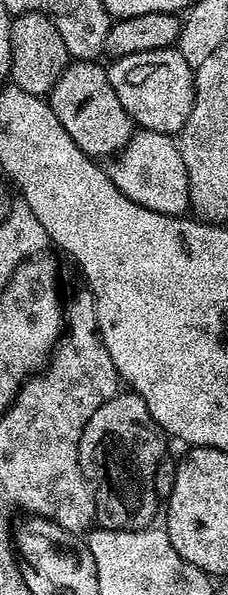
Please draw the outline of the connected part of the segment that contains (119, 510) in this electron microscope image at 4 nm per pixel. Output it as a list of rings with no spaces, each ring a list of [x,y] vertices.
[[[117,392],[115,397],[104,401],[86,423],[78,447],[78,459],[84,472],[84,478],[92,486],[96,496],[96,521],[99,528],[117,529],[120,532],[138,532],[149,528],[156,517],[158,498],[154,491],[154,471],[159,462],[165,460],[165,434],[153,417],[148,416],[148,408],[137,393]]]

